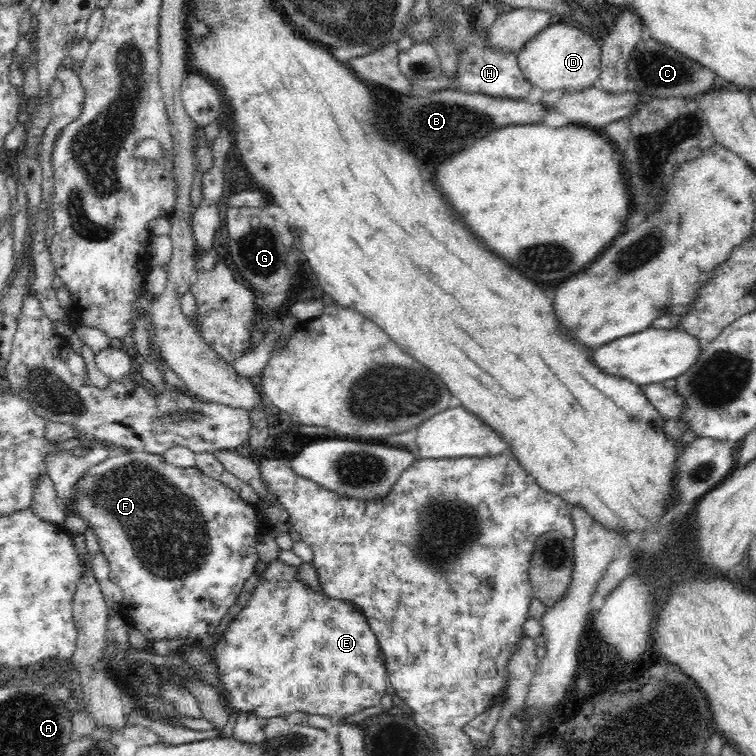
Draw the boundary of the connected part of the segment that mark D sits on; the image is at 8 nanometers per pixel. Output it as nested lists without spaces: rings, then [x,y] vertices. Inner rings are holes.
[[[554,21],[517,52],[518,64],[526,80],[544,90],[544,93],[552,90],[584,90],[598,84],[601,41],[576,26]]]

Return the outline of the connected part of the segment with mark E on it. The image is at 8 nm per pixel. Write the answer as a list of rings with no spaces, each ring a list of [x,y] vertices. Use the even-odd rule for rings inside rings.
[[[258,560],[256,564],[256,572],[263,574],[259,580],[258,586],[252,592],[247,604],[239,612],[235,619],[233,619],[223,632],[218,640],[214,642],[196,640],[190,647],[206,647],[207,652],[213,656],[216,663],[216,672],[220,673],[220,687],[219,690],[224,690],[228,696],[228,702],[231,708],[236,708],[239,712],[254,712],[260,719],[272,718],[275,716],[290,716],[296,717],[298,712],[304,711],[310,714],[320,714],[320,716],[328,716],[334,720],[344,719],[350,714],[356,714],[364,708],[372,708],[372,706],[379,706],[380,700],[386,693],[388,686],[387,670],[384,664],[384,655],[380,648],[378,638],[372,632],[367,618],[362,614],[351,602],[344,602],[337,598],[328,598],[324,593],[312,590],[311,587],[304,585],[301,581],[296,579],[296,571],[298,567],[288,566],[283,560],[274,560],[269,562],[269,565]]]

